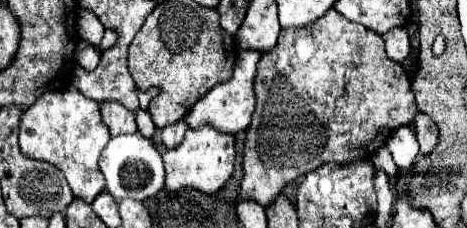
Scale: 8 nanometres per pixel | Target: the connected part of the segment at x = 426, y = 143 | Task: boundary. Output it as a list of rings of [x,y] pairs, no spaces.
[[[419,113],[413,121],[415,129],[417,129],[417,141],[419,141],[419,147],[421,147],[421,155],[429,155],[429,151],[433,153],[433,149],[437,147],[439,143],[439,131],[437,131],[437,125],[425,115],[425,113]]]

